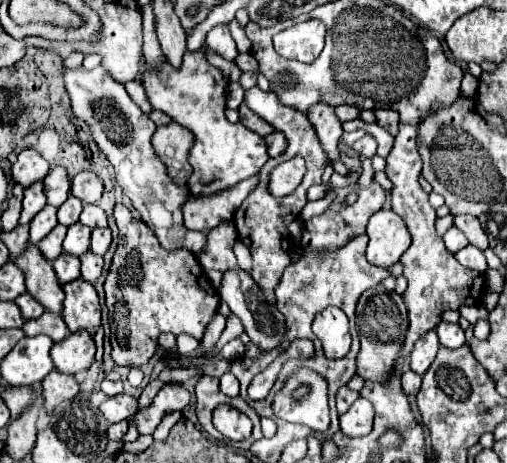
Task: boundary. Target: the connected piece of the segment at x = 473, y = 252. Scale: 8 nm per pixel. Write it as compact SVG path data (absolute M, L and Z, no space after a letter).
M466 245L466 247L460 249L458 253L454 253L454 257L458 259L460 265L464 265L464 267L468 267L468 269L472 269L472 271L484 273L484 271L488 269L482 251L480 251L478 247L474 247L474 245Z

